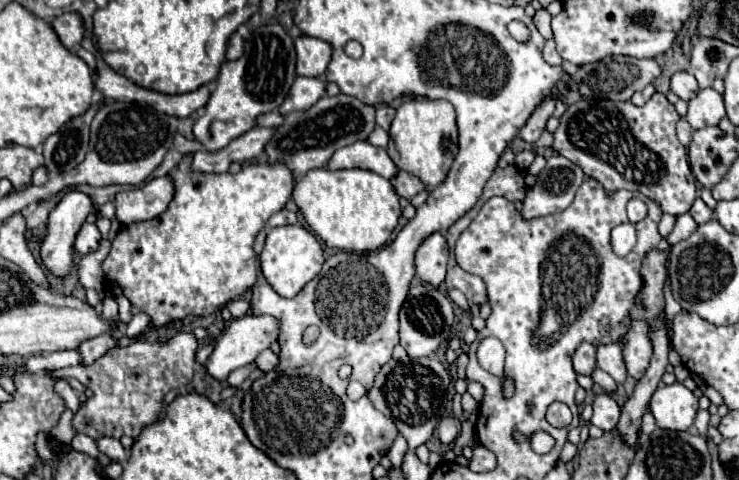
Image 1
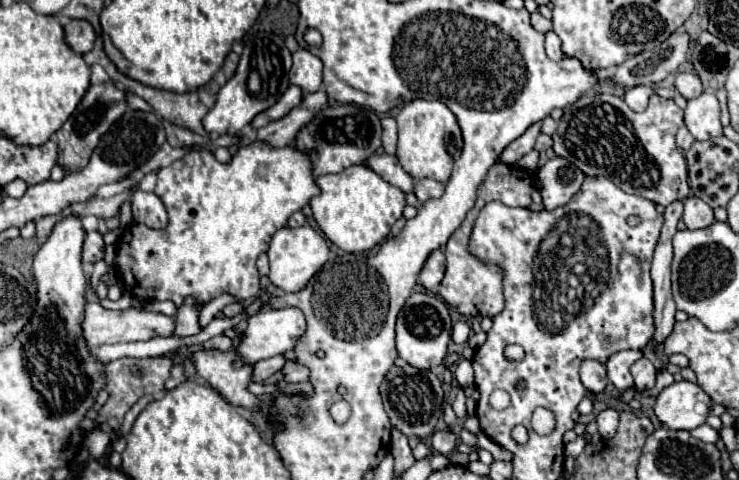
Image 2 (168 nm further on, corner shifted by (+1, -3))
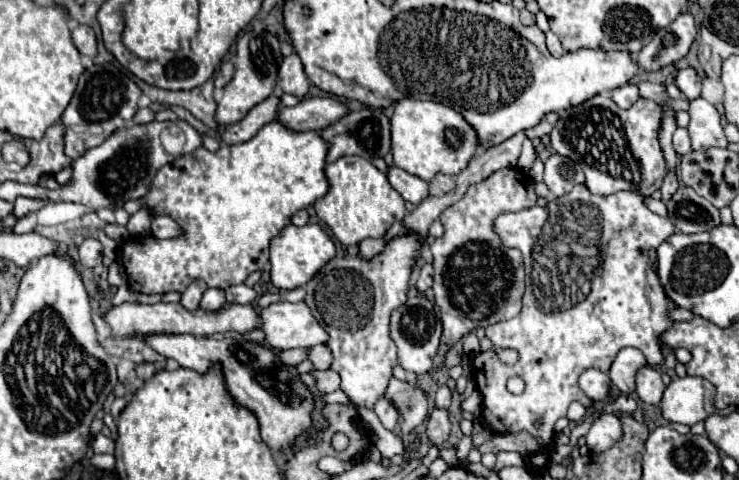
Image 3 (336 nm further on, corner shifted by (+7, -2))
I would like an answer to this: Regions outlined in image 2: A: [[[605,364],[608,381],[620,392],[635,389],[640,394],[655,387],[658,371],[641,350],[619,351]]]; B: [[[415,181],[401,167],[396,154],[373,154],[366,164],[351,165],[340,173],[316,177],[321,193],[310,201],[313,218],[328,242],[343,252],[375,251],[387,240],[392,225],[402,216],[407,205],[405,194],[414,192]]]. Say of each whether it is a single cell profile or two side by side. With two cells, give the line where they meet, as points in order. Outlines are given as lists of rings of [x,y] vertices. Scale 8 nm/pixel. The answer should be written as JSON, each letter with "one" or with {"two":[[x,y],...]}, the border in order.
{"A":{"two":[[643,357],[639,358],[629,368],[634,388]]},"B":{"two":[[365,164],[385,180],[405,193]]}}

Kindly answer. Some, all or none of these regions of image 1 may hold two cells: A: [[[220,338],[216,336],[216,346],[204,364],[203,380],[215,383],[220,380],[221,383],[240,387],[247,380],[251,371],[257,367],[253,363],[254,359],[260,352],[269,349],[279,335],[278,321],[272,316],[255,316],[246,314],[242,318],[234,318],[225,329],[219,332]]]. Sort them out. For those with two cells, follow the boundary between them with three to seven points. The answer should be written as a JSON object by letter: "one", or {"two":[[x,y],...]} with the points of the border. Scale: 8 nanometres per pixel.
{"A":{"two":[[252,363],[235,369],[224,382]]}}

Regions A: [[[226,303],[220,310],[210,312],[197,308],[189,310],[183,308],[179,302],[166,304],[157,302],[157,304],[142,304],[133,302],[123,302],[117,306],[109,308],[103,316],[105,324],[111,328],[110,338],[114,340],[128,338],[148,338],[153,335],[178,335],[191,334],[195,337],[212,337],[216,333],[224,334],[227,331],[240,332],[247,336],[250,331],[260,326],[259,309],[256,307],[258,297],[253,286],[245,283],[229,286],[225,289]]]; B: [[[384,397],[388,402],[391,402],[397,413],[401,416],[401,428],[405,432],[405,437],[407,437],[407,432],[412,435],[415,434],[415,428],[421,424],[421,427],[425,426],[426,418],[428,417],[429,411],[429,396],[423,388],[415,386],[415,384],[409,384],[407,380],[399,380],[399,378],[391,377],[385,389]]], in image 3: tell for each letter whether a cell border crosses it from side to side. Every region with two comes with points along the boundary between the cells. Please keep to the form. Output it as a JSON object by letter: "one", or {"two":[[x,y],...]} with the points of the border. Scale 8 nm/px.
{"A":{"two":[[226,303],[240,304],[254,304]]},"B":"one"}

